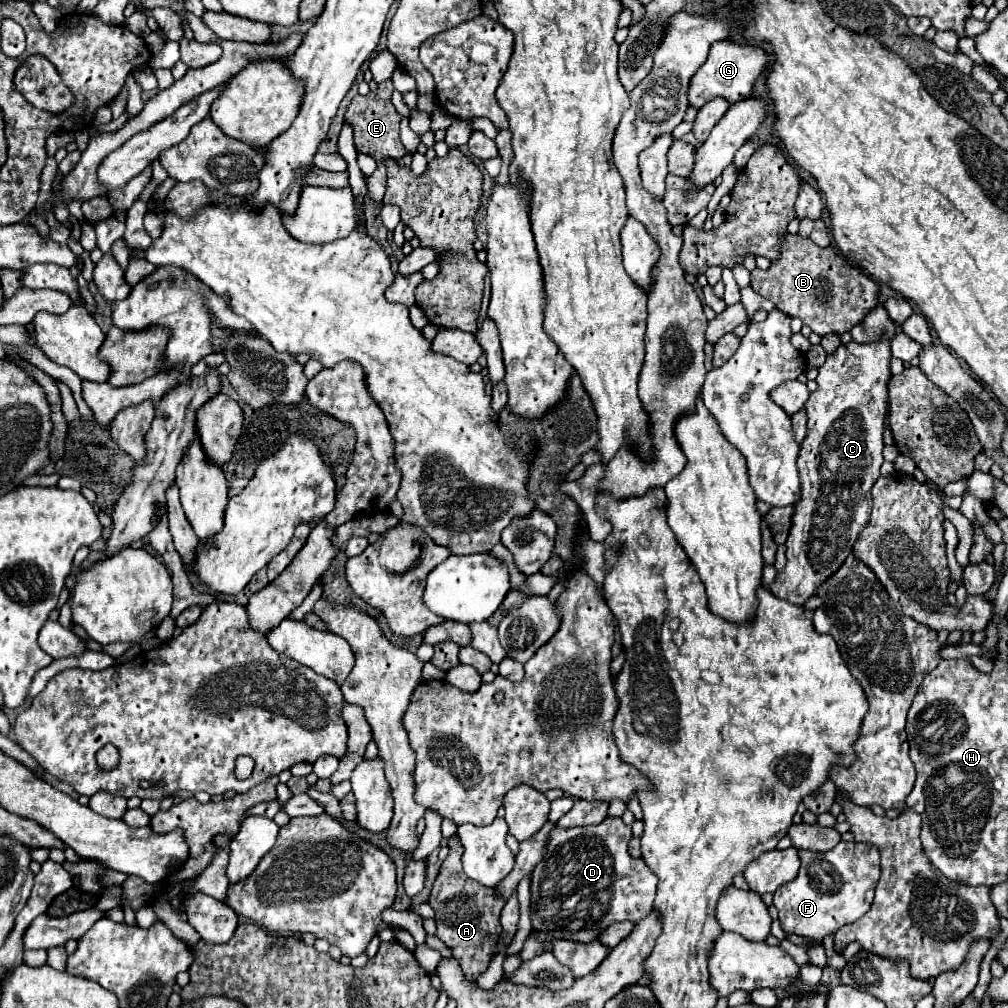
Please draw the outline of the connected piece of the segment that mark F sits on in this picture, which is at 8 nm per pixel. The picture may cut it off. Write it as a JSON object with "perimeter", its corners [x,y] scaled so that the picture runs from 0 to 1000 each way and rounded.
{"perimeter":[[[832,835],[828,843],[809,847],[793,843],[795,863],[787,875],[777,877],[767,887],[773,913],[779,925],[797,929],[805,938],[816,937],[820,927],[828,927],[834,919],[852,913],[866,895],[872,873],[872,845],[864,837]]]}

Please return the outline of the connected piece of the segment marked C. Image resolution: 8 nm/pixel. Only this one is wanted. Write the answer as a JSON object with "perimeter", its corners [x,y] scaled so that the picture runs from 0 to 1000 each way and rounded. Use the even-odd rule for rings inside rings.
{"perimeter":[[[872,335],[864,341],[834,341],[826,351],[820,353],[818,361],[813,365],[811,381],[813,387],[807,389],[799,401],[801,413],[803,413],[803,429],[801,435],[795,438],[793,448],[793,470],[795,470],[795,494],[789,500],[787,510],[787,522],[781,534],[781,562],[777,567],[771,569],[767,579],[763,581],[765,589],[781,595],[785,599],[797,601],[811,583],[838,558],[838,554],[844,550],[846,540],[852,532],[852,528],[860,522],[862,510],[864,510],[864,482],[872,474],[872,464],[876,460],[876,423],[882,403],[882,391],[880,391],[880,379],[884,375],[882,369],[884,359],[884,337]]]}

